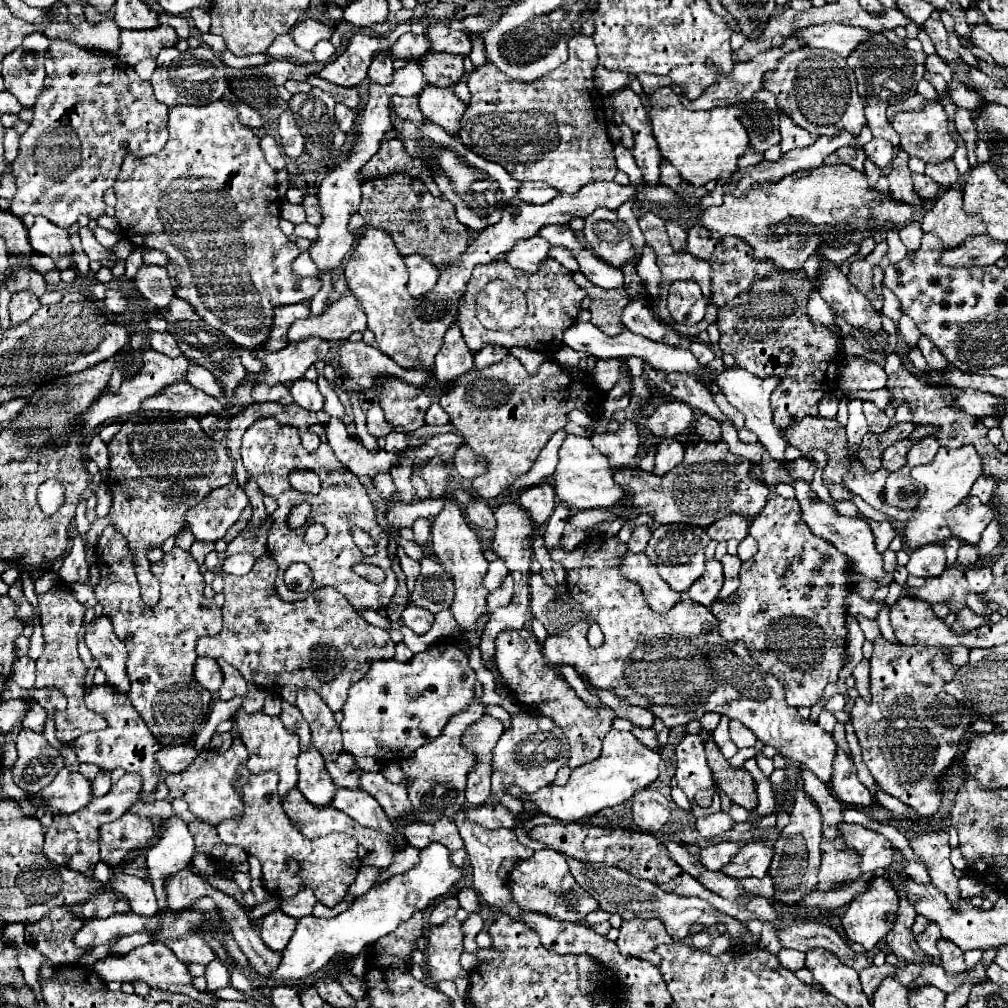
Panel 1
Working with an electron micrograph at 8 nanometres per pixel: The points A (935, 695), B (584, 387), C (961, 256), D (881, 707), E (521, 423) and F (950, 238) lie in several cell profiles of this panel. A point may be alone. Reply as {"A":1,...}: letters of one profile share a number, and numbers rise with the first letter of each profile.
{"A":1,"B":2,"C":3,"D":1,"E":2,"F":4}

